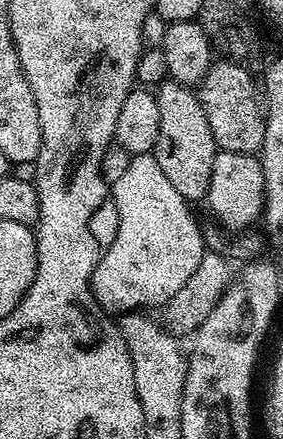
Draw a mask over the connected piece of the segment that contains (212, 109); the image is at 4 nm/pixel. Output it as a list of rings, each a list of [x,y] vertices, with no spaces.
[[[219,60],[212,65],[207,73],[207,79],[201,87],[203,107],[209,116],[209,128],[213,128],[215,145],[220,151],[229,154],[258,155],[265,144],[266,117],[265,106],[261,101],[261,90],[255,87],[255,78],[250,74],[246,65],[230,60]]]

